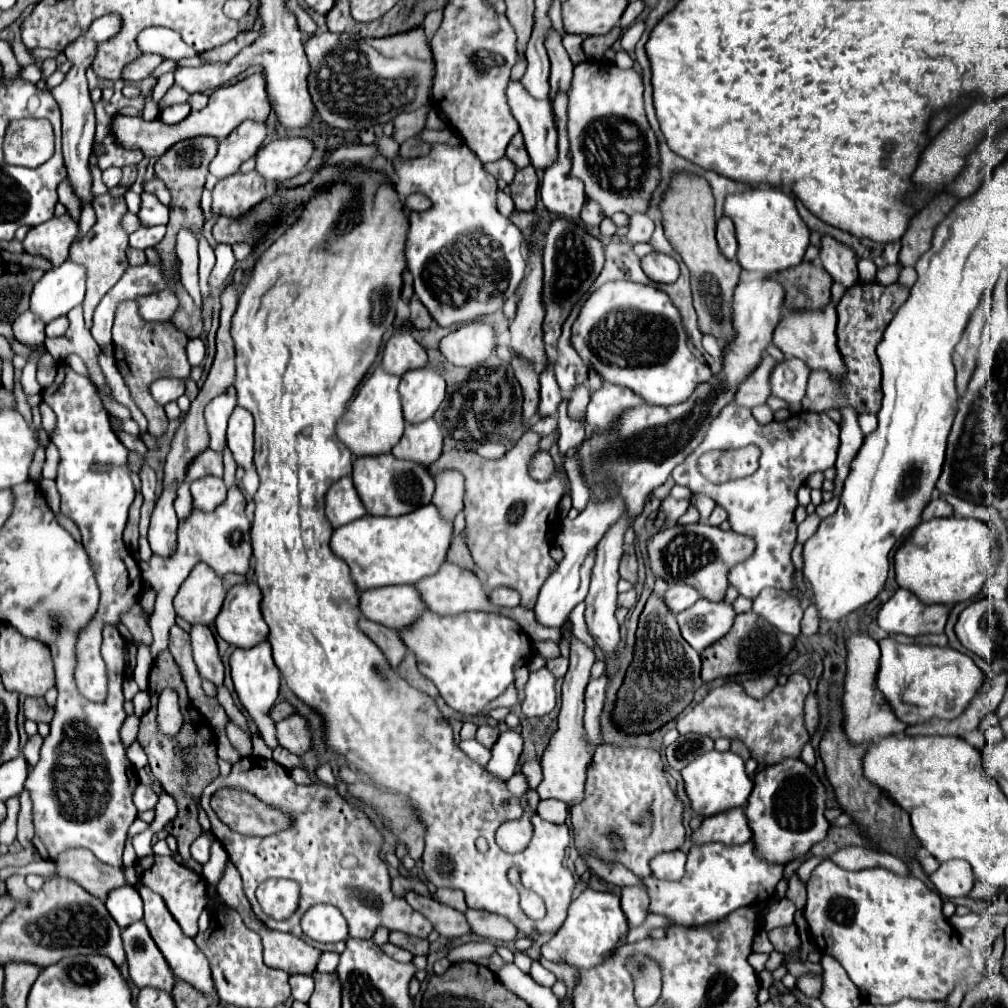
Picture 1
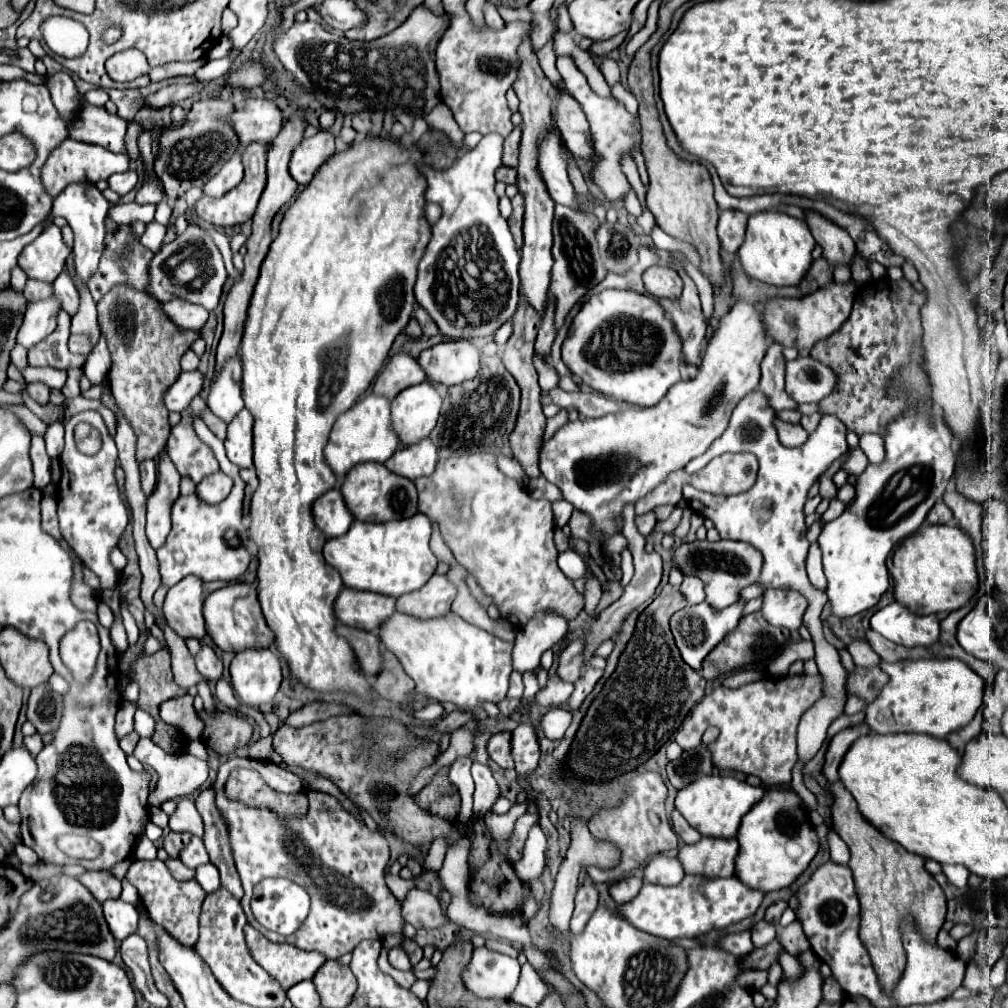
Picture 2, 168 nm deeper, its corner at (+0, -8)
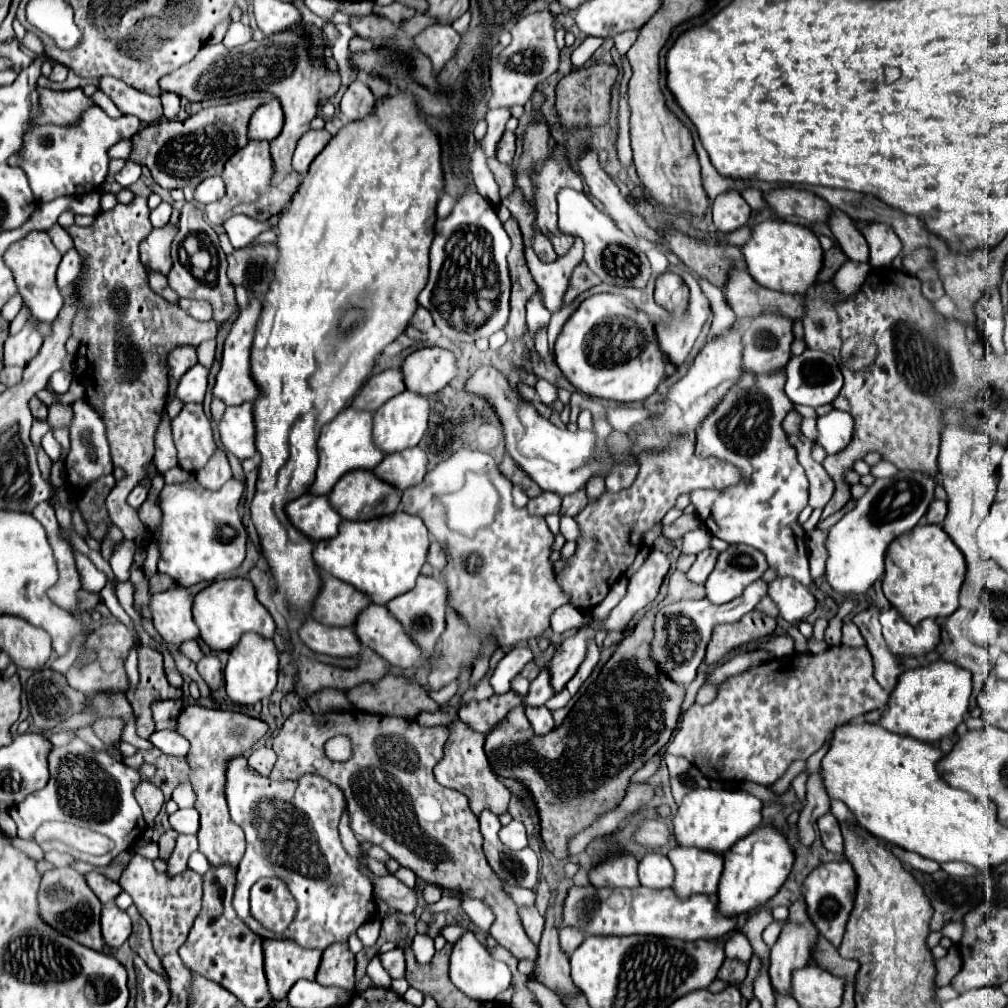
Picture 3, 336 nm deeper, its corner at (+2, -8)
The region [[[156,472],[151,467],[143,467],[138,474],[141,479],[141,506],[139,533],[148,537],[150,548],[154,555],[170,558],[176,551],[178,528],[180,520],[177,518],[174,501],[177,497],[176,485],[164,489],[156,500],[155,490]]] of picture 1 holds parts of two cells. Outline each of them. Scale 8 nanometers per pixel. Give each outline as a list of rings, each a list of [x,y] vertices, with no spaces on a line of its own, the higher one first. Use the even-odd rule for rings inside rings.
[[[143,467],[138,474],[141,479],[141,494],[143,494],[143,506],[141,506],[140,522],[139,522],[139,533],[140,536],[146,537],[148,535],[148,528],[150,526],[150,519],[156,505],[156,494],[155,490],[157,487],[156,483],[156,472],[151,467]]]
[[[172,485],[162,491],[156,500],[148,528],[150,548],[154,555],[162,558],[170,558],[176,551],[180,523],[174,509],[177,489],[176,485]]]

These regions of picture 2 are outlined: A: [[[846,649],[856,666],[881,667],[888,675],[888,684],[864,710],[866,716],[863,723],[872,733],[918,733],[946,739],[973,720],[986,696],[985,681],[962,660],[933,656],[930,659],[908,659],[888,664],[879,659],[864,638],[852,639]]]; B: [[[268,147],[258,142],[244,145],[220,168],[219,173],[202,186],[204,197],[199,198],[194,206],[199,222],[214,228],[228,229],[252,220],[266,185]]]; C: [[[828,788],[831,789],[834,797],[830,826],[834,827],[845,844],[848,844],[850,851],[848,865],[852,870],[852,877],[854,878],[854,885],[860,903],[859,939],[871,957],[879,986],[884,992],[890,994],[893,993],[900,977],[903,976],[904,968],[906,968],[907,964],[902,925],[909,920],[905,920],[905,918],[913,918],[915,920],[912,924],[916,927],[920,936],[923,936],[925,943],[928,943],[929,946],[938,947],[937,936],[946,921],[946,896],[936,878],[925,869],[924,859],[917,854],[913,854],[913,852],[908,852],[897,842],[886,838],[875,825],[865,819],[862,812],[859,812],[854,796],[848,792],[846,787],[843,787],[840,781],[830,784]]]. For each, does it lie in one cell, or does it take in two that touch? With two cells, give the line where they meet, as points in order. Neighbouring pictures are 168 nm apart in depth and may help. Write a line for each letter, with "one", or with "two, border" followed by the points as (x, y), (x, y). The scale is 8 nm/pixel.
A: one
B: two, border (241, 151), (242, 178), (220, 197), (204, 197)
C: one

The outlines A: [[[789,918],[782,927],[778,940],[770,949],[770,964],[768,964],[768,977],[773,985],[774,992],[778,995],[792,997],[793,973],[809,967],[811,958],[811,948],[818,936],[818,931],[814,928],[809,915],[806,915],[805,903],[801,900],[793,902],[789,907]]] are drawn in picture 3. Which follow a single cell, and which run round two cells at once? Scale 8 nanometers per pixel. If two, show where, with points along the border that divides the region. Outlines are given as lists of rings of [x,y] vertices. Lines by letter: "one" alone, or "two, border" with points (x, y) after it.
A: one

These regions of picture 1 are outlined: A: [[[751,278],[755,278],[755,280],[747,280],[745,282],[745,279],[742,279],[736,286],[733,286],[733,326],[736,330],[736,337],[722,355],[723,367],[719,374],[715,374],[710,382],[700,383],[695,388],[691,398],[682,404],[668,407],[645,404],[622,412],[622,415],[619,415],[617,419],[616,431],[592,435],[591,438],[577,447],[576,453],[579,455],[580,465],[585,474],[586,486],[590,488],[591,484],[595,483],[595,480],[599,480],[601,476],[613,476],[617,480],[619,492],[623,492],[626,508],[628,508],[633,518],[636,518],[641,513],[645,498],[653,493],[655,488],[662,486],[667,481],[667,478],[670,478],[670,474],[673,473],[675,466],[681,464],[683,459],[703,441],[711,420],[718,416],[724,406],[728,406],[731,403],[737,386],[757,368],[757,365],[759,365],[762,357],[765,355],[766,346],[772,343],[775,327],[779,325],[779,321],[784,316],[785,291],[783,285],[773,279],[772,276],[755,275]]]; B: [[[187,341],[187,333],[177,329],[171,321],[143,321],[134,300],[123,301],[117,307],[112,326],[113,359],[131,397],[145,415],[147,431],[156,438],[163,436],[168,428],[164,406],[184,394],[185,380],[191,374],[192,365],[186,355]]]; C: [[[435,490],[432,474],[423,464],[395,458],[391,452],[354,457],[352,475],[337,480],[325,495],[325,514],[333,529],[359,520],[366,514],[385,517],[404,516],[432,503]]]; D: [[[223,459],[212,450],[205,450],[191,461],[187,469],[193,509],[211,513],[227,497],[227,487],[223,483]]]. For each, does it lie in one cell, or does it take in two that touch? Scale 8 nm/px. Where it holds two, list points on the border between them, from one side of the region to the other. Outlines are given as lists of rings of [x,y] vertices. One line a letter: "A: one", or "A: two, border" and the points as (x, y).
A: one
B: two, border (184, 381), (175, 377), (158, 377), (148, 386), (148, 392), (151, 397), (163, 407)
C: two, border (352, 475), (352, 484), (367, 513)
D: two, border (222, 479), (214, 475), (205, 475), (189, 482)

